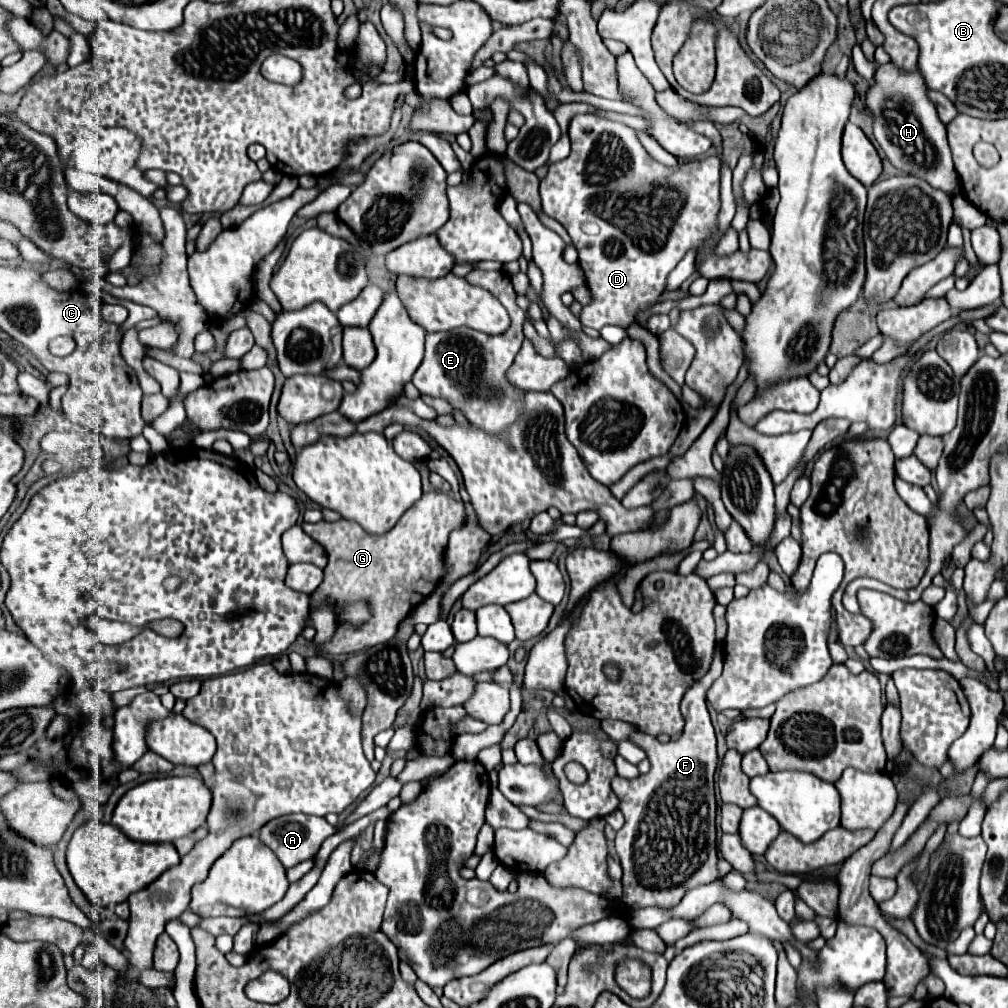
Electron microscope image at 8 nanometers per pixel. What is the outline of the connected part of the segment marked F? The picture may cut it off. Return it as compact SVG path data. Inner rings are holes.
M720 642L714 648L712 666L702 680L698 680L688 692L685 693L680 711L684 718L684 729L678 740L670 740L666 744L658 742L654 736L646 736L634 724L618 722L618 720L602 720L602 730L612 740L632 740L634 744L642 746L650 760L650 772L642 774L634 780L626 780L622 776L612 778L612 790L618 796L620 804L618 810L624 814L626 824L616 834L616 852L624 870L622 876L622 904L628 910L638 910L646 906L656 908L674 908L686 890L706 884L718 878L718 848L716 848L716 800L714 800L714 770L718 764L716 756L716 736L710 722L710 714L706 708L706 692L712 682L722 674L722 646Z

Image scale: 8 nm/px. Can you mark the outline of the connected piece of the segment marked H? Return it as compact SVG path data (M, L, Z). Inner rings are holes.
M888 62L878 66L874 84L866 92L866 106L874 116L874 138L898 170L926 180L950 196L958 192L958 176L952 164L946 126L936 114L936 106L928 98L928 86L918 68L900 70Z

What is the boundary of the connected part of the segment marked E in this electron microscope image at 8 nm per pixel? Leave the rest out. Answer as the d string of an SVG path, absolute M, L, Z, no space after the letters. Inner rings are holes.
M472 270L466 274L466 280L470 284L478 284L480 288L486 288L500 300L500 304L510 314L510 328L498 336L476 332L472 328L454 328L450 332L426 334L426 356L412 382L420 394L444 398L450 406L462 410L470 424L498 434L504 432L522 414L524 392L518 392L518 388L510 388L510 384L506 384L506 368L510 368L524 342L522 326L526 314L514 302L516 292L506 272Z

